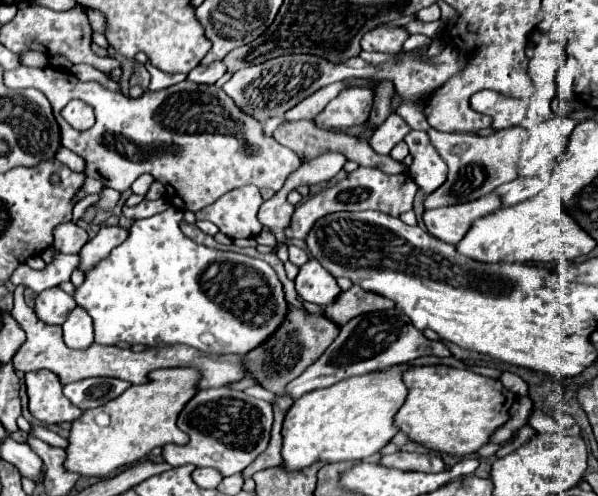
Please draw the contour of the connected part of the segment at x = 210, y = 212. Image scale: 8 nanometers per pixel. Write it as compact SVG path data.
M254 185L228 191L216 203L195 213L197 220L214 221L214 225L228 237L256 237L262 231L262 223L256 213L264 202Z

